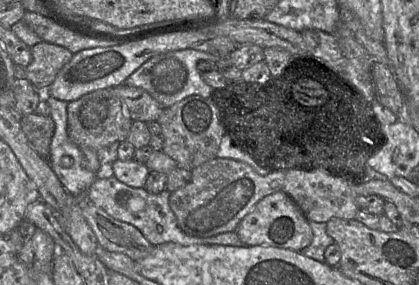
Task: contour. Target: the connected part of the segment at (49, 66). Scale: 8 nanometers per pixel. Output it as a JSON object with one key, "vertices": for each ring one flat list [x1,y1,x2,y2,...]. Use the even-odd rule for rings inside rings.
{"vertices":[[41,41,31,47,32,60,25,77,38,91,45,91,73,54,64,47]]}

